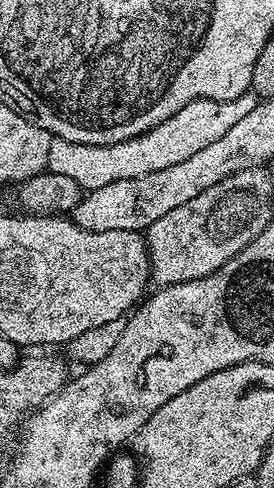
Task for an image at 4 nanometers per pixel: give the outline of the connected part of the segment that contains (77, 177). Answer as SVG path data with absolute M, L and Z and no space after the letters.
M251 91L229 101L198 99L194 103L188 103L186 107L182 107L182 111L170 115L170 119L158 123L158 127L146 131L142 136L113 145L70 143L61 137L53 137L47 172L67 175L80 185L81 190L89 191L105 187L115 180L134 179L144 173L165 170L166 167L185 162L190 155L197 154L214 140L221 138L238 119L245 118L253 111L257 102L256 94Z

